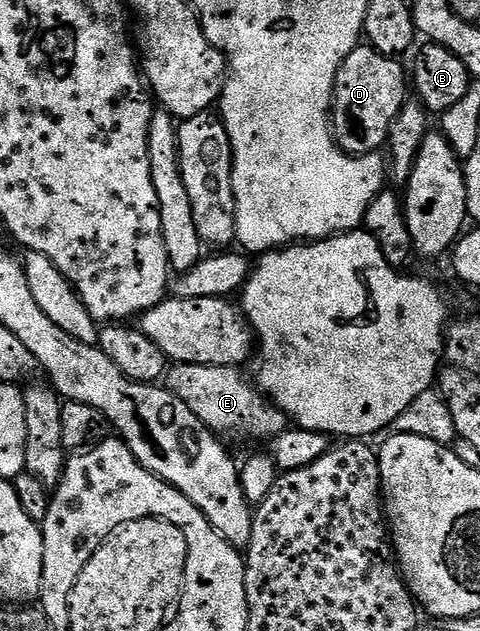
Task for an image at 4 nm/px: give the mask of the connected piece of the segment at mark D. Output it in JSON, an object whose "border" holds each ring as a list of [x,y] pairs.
{"border":[[[360,44],[341,63],[335,80],[335,100],[331,106],[331,123],[335,144],[344,153],[362,155],[382,150],[391,132],[391,124],[408,104],[409,73],[394,57],[378,53],[370,44]]]}

